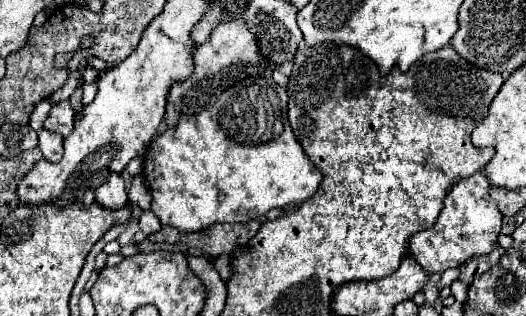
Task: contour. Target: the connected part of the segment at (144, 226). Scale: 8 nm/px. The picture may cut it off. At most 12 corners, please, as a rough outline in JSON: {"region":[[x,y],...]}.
{"region":[[153,212],[139,218],[145,236],[161,230]]}

